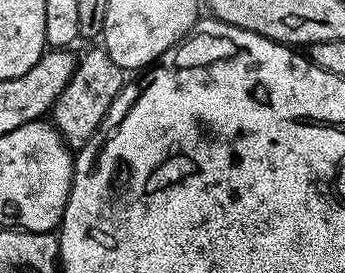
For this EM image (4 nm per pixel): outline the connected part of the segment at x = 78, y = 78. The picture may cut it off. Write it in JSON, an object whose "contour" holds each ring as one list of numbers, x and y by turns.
{"contour":[[101,47,88,51,84,57,80,56,75,62,75,70,61,95,55,100,55,106,49,117,55,129,64,142,71,147,82,147,95,133,100,132,106,122,119,92,123,89,125,71,109,59,109,55]]}

